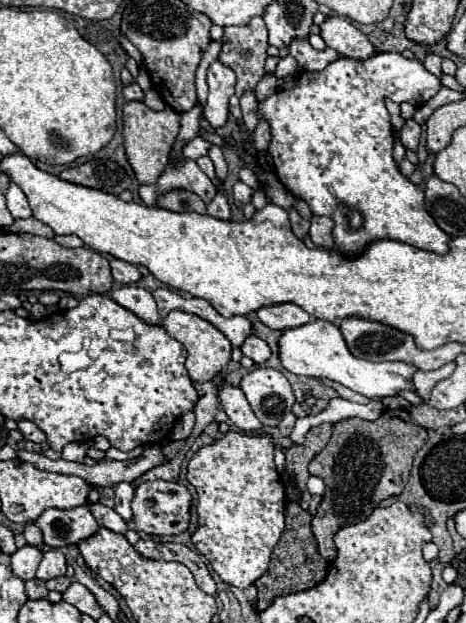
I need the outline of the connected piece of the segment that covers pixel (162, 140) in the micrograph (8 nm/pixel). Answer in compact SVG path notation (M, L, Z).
M130 101L124 105L124 148L128 163L134 169L138 183L152 185L170 163L170 147L180 129L180 115L166 107L164 111L152 111L140 101Z

